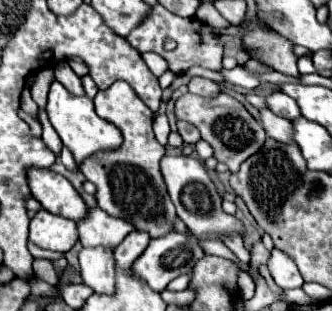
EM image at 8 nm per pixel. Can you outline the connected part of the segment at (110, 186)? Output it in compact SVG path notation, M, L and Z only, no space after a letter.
M116 81L112 87L98 91L93 102L97 115L116 125L122 131L124 139L118 149L94 153L80 165L84 177L98 189L98 207L114 217L130 221L138 231L150 233L150 237L166 235L168 231L172 231L176 211L160 175L160 159L164 157L166 149L154 139L154 113L140 101L140 97L132 91L130 85L126 85L126 81Z

